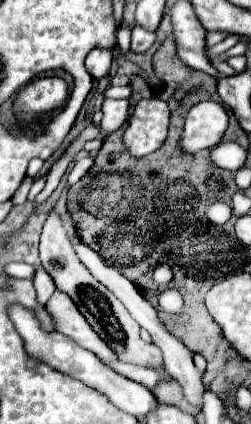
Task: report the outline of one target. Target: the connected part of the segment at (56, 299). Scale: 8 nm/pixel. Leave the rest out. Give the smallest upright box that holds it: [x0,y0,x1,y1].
[46,290,116,360]

